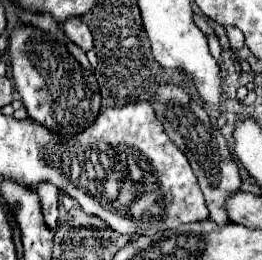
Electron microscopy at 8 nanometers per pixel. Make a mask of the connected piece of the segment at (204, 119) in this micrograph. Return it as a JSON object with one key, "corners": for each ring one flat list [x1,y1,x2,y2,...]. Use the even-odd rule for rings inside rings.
{"corners":[[158,86,156,96,152,100,152,108,156,112,156,118,162,122,168,138,188,156,192,170,198,176,202,194,206,198,206,206,210,210,208,218,218,224,226,224,228,216,224,210,224,200,230,192,240,190,242,178,224,136,216,134,216,128,212,126,206,110,196,100,192,100,190,94,180,86]]}

